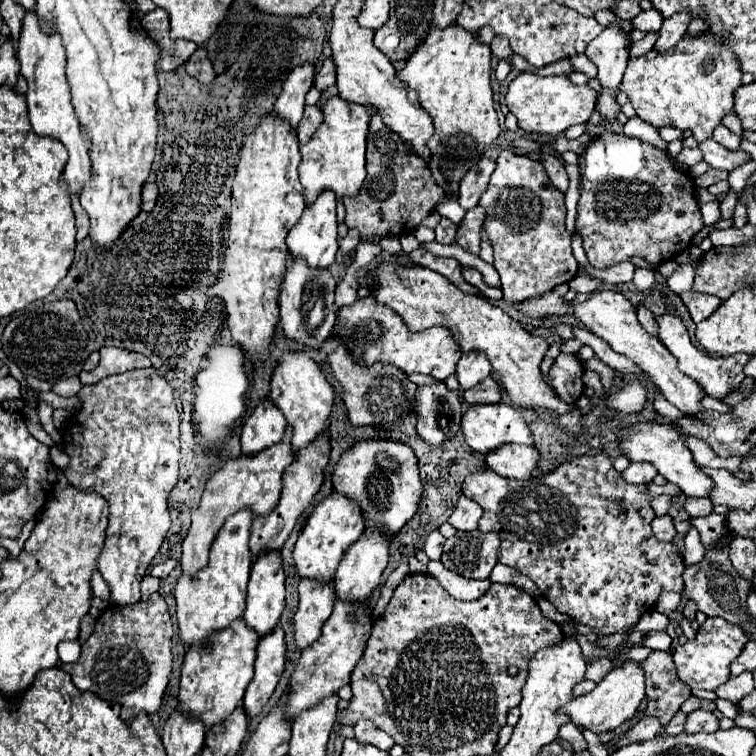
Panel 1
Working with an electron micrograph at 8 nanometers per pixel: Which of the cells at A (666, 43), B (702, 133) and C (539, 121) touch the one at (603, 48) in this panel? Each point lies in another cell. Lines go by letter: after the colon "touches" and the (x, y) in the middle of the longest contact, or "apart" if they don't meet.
A: apart
B: touches (624, 73)
C: touches (595, 104)

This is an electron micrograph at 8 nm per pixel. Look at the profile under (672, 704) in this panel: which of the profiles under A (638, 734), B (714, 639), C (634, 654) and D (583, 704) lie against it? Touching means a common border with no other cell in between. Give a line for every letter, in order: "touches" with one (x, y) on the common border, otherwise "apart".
A: touches (655, 719)
B: touches (678, 676)
C: touches (647, 656)
D: touches (645, 678)

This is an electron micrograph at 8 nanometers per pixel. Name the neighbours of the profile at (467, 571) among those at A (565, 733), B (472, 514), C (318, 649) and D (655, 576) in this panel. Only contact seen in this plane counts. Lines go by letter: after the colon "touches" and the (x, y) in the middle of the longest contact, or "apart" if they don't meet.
A: apart
B: touches (467, 531)
C: apart
D: touches (498, 538)

